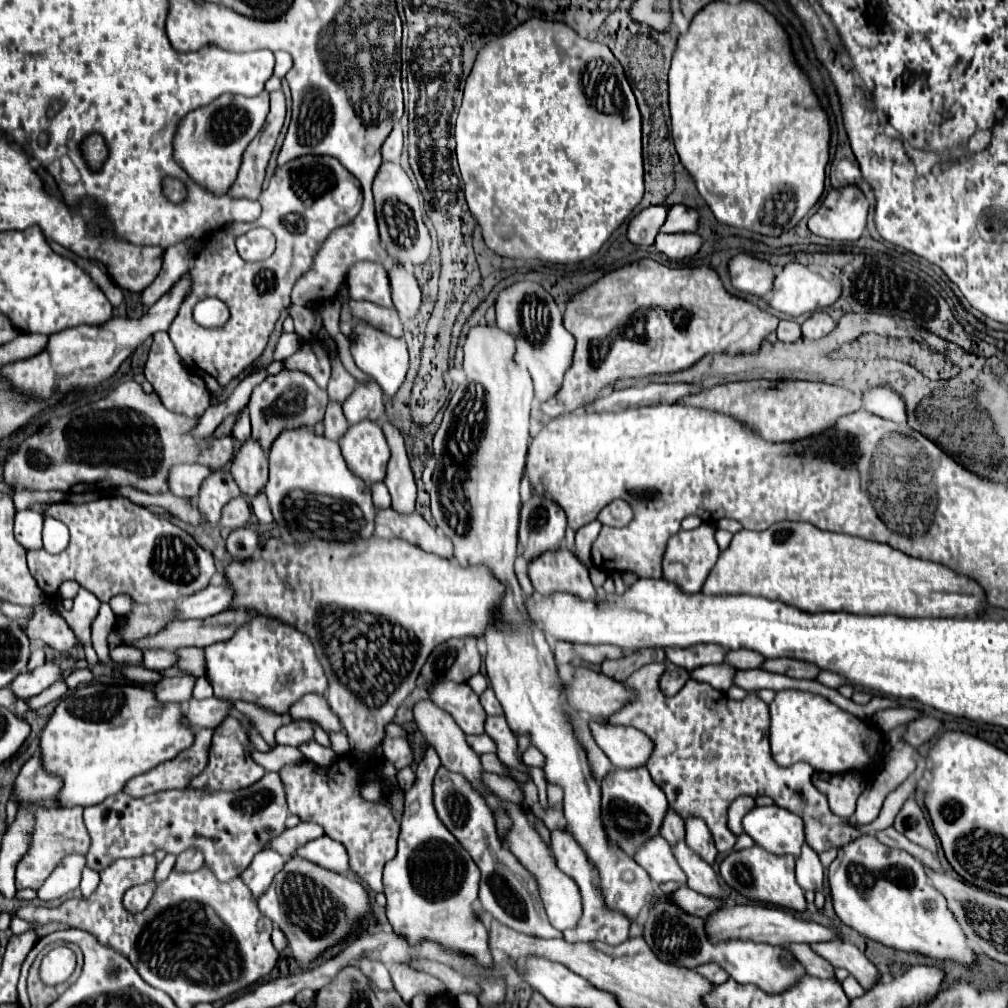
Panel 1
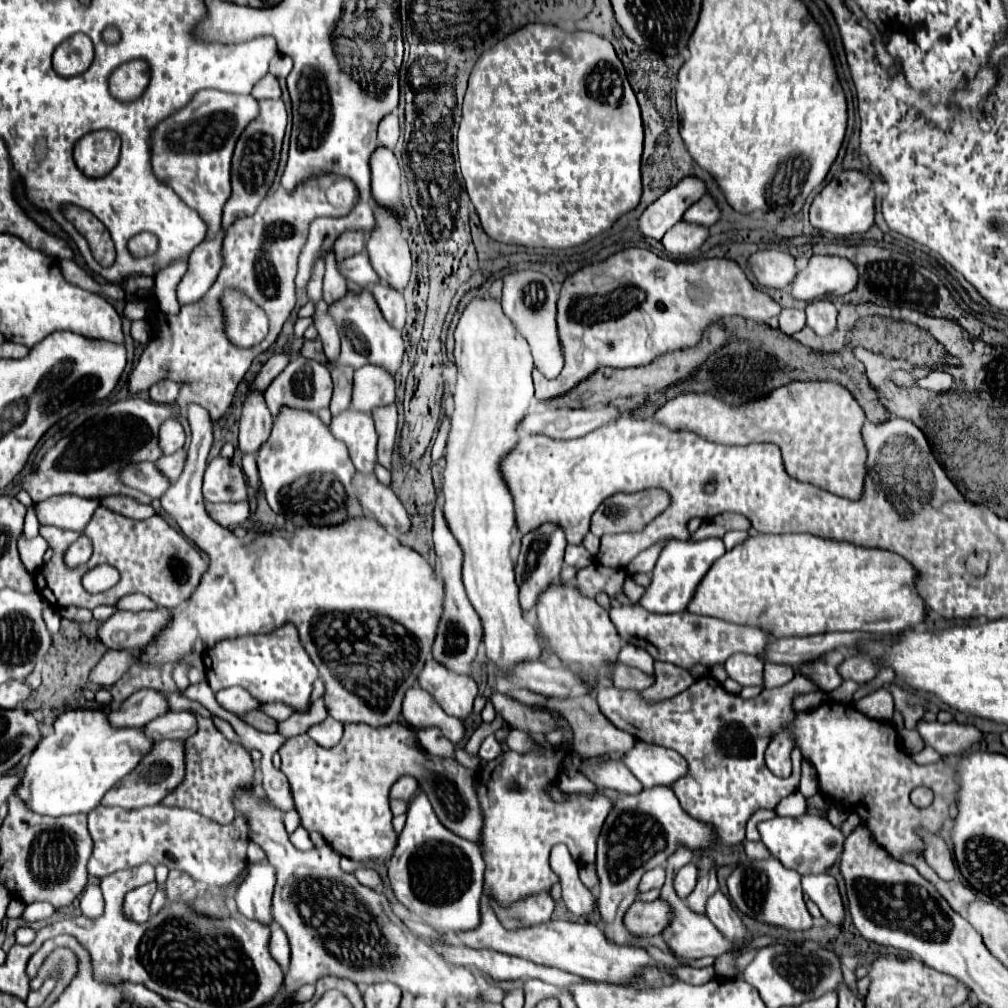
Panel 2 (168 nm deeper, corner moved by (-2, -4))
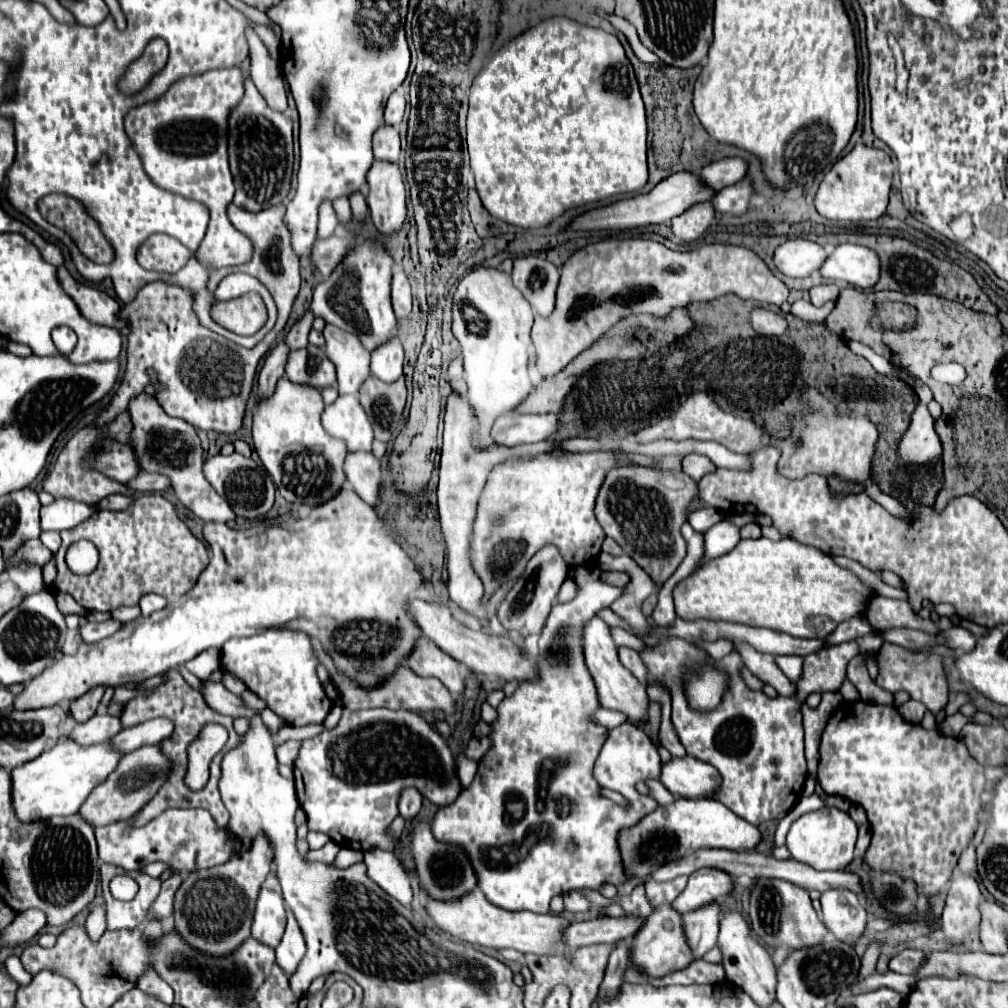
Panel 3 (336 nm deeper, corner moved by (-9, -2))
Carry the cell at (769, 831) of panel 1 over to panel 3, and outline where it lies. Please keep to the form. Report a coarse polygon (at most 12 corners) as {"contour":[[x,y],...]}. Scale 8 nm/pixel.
{"contour":[[825,806],[797,818],[785,846],[815,870],[853,860],[857,826]]}

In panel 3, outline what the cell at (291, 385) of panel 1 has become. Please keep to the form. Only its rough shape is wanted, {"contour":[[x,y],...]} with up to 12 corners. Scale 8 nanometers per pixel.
{"contour":[[311,344],[289,354],[285,378],[317,390],[337,384],[333,362]]}

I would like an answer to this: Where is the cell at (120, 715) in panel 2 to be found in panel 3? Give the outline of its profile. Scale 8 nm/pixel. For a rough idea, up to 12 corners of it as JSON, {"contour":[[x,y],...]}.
{"contour":[[95,714],[75,724],[79,744],[107,742],[123,730],[121,718]]}

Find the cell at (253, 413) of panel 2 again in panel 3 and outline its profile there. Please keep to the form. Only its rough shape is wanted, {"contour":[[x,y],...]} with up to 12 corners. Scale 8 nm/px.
{"contour":[[279,342],[263,364],[257,402],[271,398],[285,376],[287,346]]}

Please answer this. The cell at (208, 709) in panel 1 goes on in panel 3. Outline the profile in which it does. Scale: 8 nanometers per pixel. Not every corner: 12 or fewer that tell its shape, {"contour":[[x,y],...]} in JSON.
{"contour":[[169,718],[125,728],[111,740],[119,752],[161,744],[173,734]]}

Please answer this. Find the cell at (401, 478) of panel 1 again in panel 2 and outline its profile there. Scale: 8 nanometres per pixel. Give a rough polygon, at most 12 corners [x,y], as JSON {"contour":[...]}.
{"contour":[[396,404],[370,414],[378,432],[378,462],[390,468]]}

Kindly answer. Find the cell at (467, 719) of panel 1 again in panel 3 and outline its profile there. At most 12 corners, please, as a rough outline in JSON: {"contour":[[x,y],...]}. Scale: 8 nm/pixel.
{"contour":[[419,638],[407,666],[441,680],[455,696],[465,692],[461,664]]}

